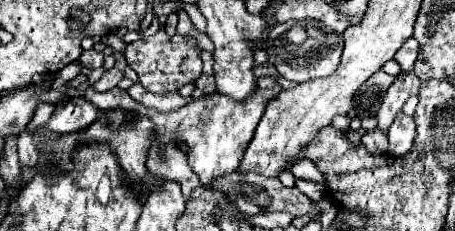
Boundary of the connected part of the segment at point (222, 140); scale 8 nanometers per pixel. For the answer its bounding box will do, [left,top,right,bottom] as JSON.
[143,76,281,198]

